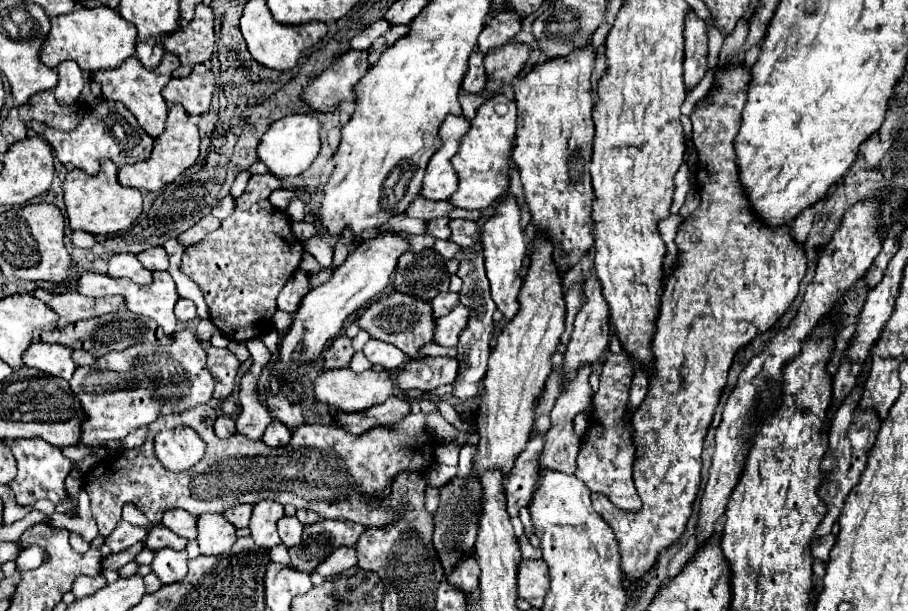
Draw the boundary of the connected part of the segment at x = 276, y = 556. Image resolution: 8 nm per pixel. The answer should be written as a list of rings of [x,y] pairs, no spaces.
[[[278,544],[278,546],[270,548],[268,552],[270,552],[270,558],[272,558],[272,562],[284,564],[284,566],[288,566],[288,564],[290,564],[290,556],[288,556],[288,550],[286,550],[286,546],[284,546],[284,544]]]

